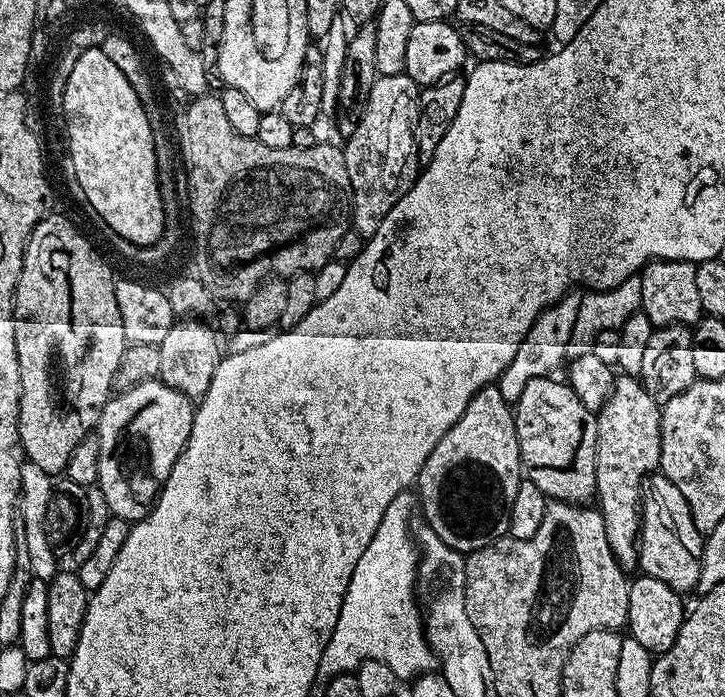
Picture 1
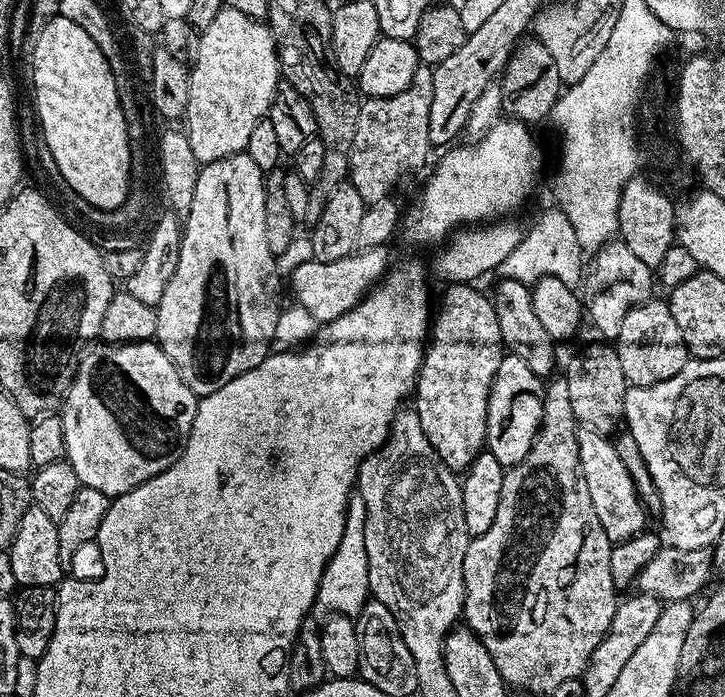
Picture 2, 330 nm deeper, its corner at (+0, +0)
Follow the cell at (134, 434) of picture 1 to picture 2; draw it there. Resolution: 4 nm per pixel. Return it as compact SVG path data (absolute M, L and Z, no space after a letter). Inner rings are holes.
M97 343L79 357L76 376L62 405L67 462L74 466L74 474L78 474L83 487L102 490L102 494L110 498L122 496L162 474L162 470L179 458L194 426L197 403L198 398L178 374L176 361L171 360L158 343Z

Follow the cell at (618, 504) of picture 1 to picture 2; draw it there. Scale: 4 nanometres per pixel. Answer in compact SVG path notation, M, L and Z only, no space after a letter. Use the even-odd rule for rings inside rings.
M608 344L606 346L592 346L586 349L580 356L572 359L564 373L564 379L567 382L570 393L570 404L574 409L574 414L579 423L589 428L595 429L597 432L605 434L611 433L611 429L616 422L623 417L625 394L628 389L628 383L622 371L622 362L618 359L615 347Z

